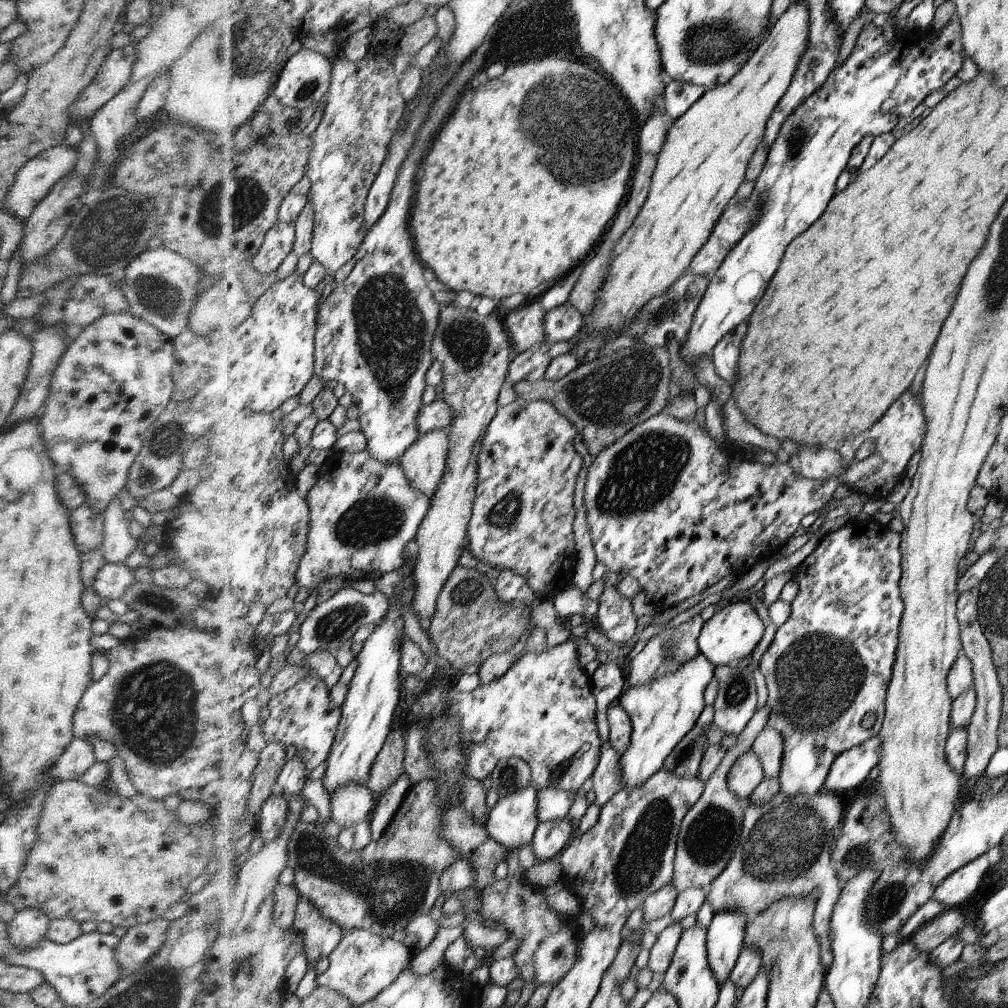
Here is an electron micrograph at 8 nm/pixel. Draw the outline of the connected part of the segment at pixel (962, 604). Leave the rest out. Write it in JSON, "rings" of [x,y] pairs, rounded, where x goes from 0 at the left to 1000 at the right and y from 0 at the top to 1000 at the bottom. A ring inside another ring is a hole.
{"rings":[[[963,583],[956,586],[953,593],[950,594],[949,612],[952,615],[953,638],[956,649],[965,659],[965,683],[969,688],[969,697],[963,715],[959,720],[960,742],[959,753],[956,755],[954,770],[957,779],[963,779],[972,773],[976,768],[984,749],[991,742],[989,735],[989,724],[993,711],[994,686],[993,681],[985,660],[985,653],[980,634],[976,631],[970,617],[969,595],[971,593],[971,584]]]}

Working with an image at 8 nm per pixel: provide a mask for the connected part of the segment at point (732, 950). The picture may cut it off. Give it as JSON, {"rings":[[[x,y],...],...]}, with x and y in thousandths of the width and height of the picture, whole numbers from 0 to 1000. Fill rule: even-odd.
{"rings":[[[718,904],[710,906],[701,921],[701,948],[714,980],[723,971],[737,941],[741,913],[739,907]]]}

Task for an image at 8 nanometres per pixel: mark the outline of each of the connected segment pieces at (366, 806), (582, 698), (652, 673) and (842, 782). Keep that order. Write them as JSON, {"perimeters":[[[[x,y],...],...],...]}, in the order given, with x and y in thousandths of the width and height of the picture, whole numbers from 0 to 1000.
{"perimeters":[[[[365,777],[345,779],[329,792],[330,813],[339,823],[365,813],[375,797],[375,791]]],[[[567,633],[560,639],[545,643],[542,647],[537,649],[522,648],[516,653],[496,672],[488,675],[485,678],[478,678],[470,683],[467,687],[456,687],[453,684],[448,684],[446,688],[447,692],[447,709],[452,709],[457,712],[459,720],[459,745],[465,752],[463,755],[463,768],[467,773],[472,773],[477,776],[481,772],[484,772],[486,768],[489,768],[489,764],[493,761],[494,755],[498,753],[505,753],[506,751],[512,751],[518,753],[527,762],[527,774],[528,779],[533,782],[534,785],[541,782],[553,782],[566,787],[571,787],[572,784],[588,769],[588,766],[595,758],[596,752],[596,732],[593,726],[591,707],[592,707],[592,694],[588,689],[586,679],[586,672],[581,668],[579,663],[575,663],[575,657],[572,651],[572,640]]],[[[693,608],[688,611],[686,615],[678,617],[669,623],[661,622],[655,628],[648,631],[641,637],[639,644],[627,654],[625,663],[619,668],[622,677],[621,682],[630,682],[639,679],[644,675],[654,672],[656,669],[672,664],[686,653],[688,653],[694,648],[691,633],[698,618]]],[[[871,728],[837,745],[825,758],[817,782],[823,786],[837,787],[837,784],[845,784],[853,780],[863,768],[863,764],[871,758],[871,754],[874,754],[873,738],[877,736]]]]}

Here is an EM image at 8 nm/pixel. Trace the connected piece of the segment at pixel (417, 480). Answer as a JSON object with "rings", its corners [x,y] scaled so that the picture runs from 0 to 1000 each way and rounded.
{"rings":[[[435,426],[420,431],[399,456],[407,478],[431,494],[444,467],[446,447],[444,427]]]}

